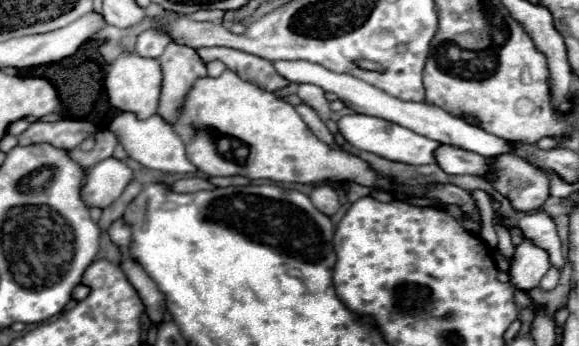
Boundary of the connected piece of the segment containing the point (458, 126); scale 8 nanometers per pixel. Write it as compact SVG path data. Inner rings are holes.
M277 60L273 62L273 68L279 72L279 76L283 76L285 80L289 80L291 84L315 84L319 88L323 88L325 92L333 92L339 96L339 100L353 112L357 114L369 114L369 116L377 116L377 118L383 118L383 120L389 120L389 122L395 122L399 126L405 126L421 136L427 136L435 142L441 142L441 144L451 144L451 146L457 146L457 148L463 148L463 150L469 150L469 152L475 152L475 154L481 154L481 156L499 156L499 154L505 154L505 152L511 152L511 148L507 146L507 142L503 138L497 138L489 132L483 132L481 128L477 126L471 126L467 124L465 120L457 118L457 116L447 116L447 112L443 112L443 108L431 108L431 104L427 102L407 102L407 100L399 100L395 96L387 96L387 92L355 78L355 76L347 76L347 74L339 74L339 72L331 72L319 64L313 64L313 62L307 62L307 60Z

